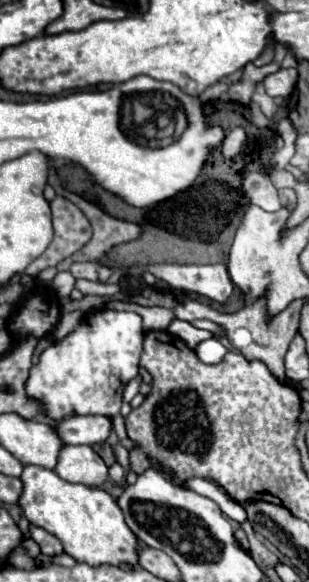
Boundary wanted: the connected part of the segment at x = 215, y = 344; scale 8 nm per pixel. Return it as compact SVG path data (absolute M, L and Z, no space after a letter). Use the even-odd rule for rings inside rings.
M208 338L208 340L202 340L196 348L194 348L194 352L196 352L196 356L202 360L202 362L206 362L206 364L216 364L216 362L220 362L222 358L224 358L224 354L226 354L226 348L224 348L224 344L218 340L218 338Z

